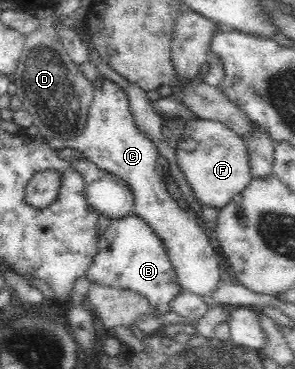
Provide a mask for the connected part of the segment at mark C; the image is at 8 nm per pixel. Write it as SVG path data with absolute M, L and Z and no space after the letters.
M100 76L93 84L93 100L88 109L88 117L86 117L86 127L80 130L80 133L72 139L60 139L58 137L48 137L42 139L46 146L55 149L56 151L66 147L74 148L80 151L84 157L87 157L90 162L96 167L114 174L132 190L135 199L135 215L140 217L152 231L157 233L157 236L162 240L168 254L168 259L173 265L174 272L181 287L182 294L196 295L204 297L211 303L211 295L216 291L218 282L221 280L221 265L218 254L214 251L213 245L206 234L202 231L195 219L189 213L184 212L176 200L170 196L166 186L160 175L156 172L156 165L160 161L159 153L156 151L156 146L142 134L138 127L134 125L132 114L128 103L128 96L124 89L120 89L116 83L108 81Z

